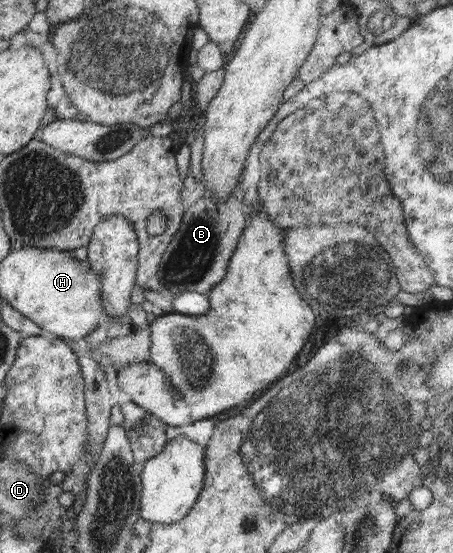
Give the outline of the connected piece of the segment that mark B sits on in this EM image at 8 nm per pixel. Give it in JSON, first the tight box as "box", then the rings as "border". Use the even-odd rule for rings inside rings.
{"box":[157,175,249,295],"border":[[[243,175],[223,203],[217,205],[213,193],[207,192],[193,207],[184,211],[181,227],[165,250],[157,273],[163,287],[174,295],[183,292],[206,294],[226,277],[237,242],[249,223],[249,213],[243,209],[242,178]]]}

